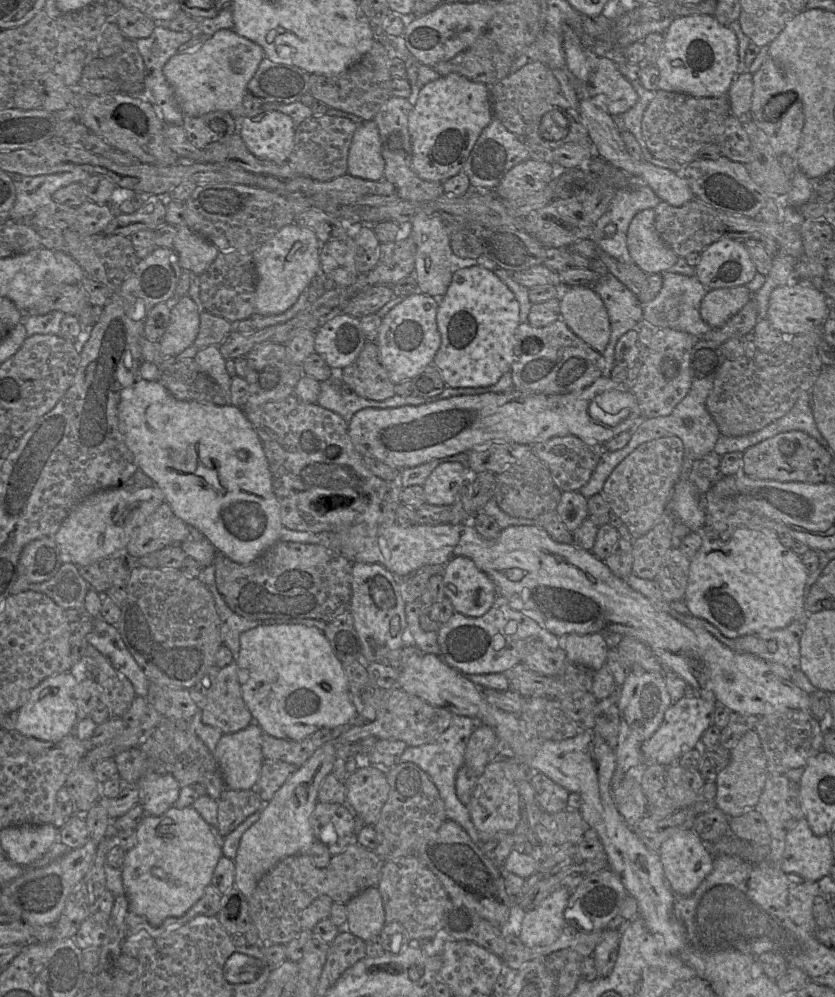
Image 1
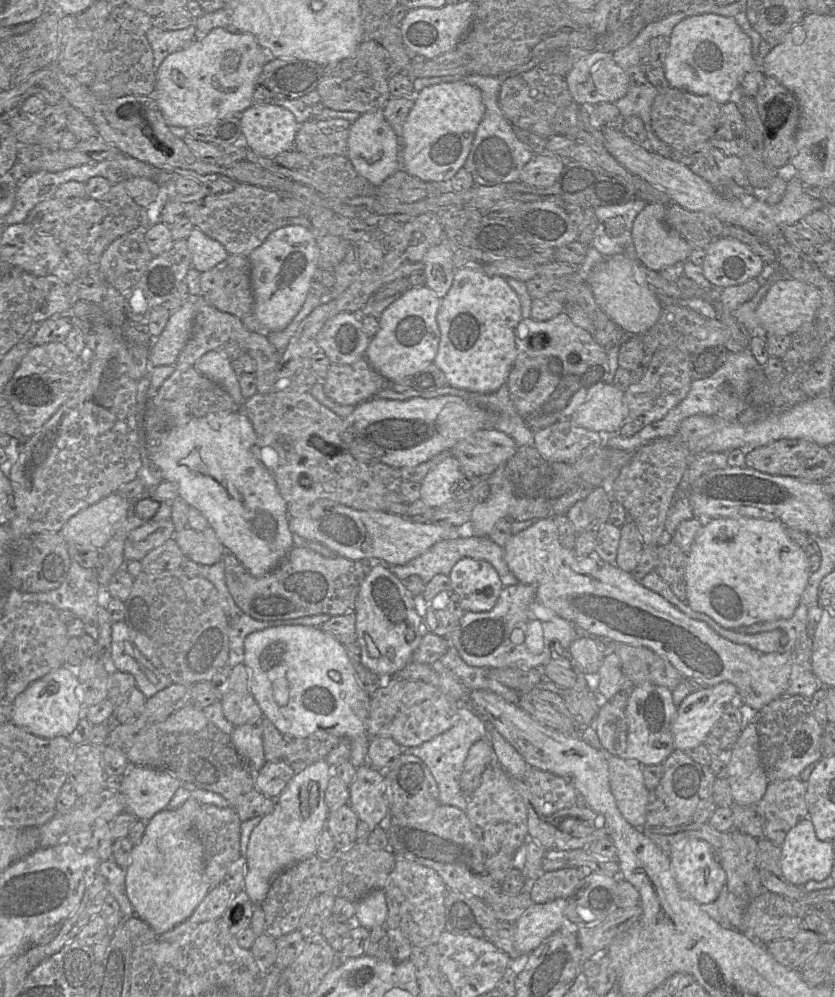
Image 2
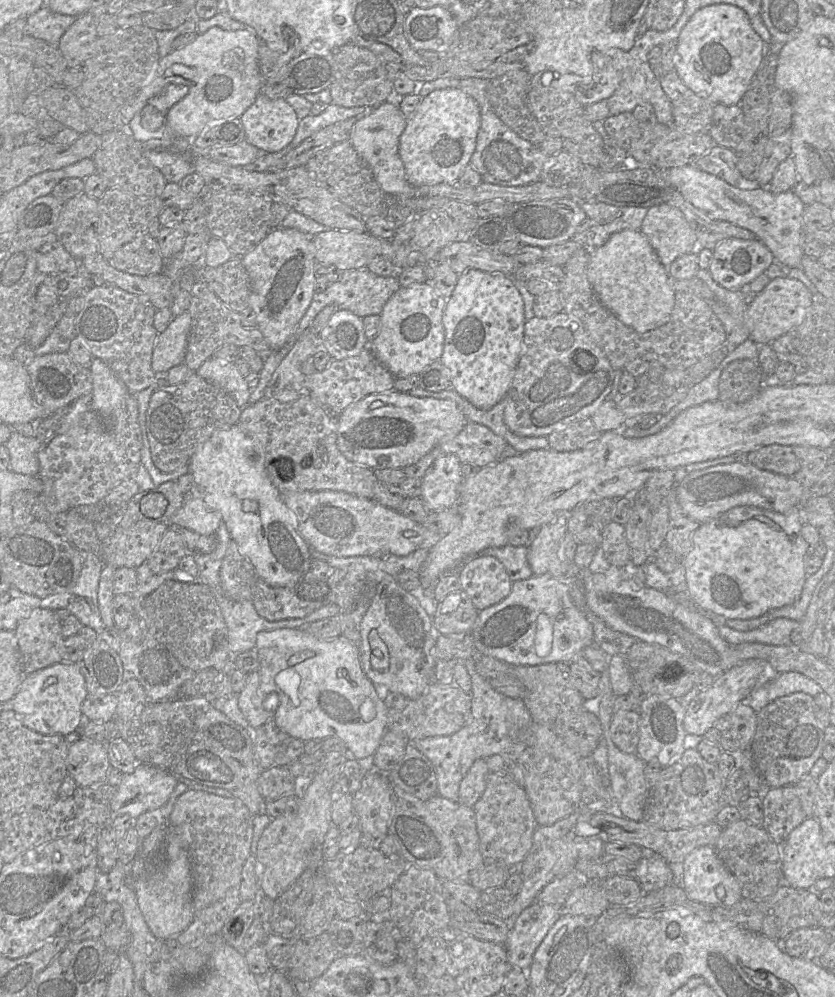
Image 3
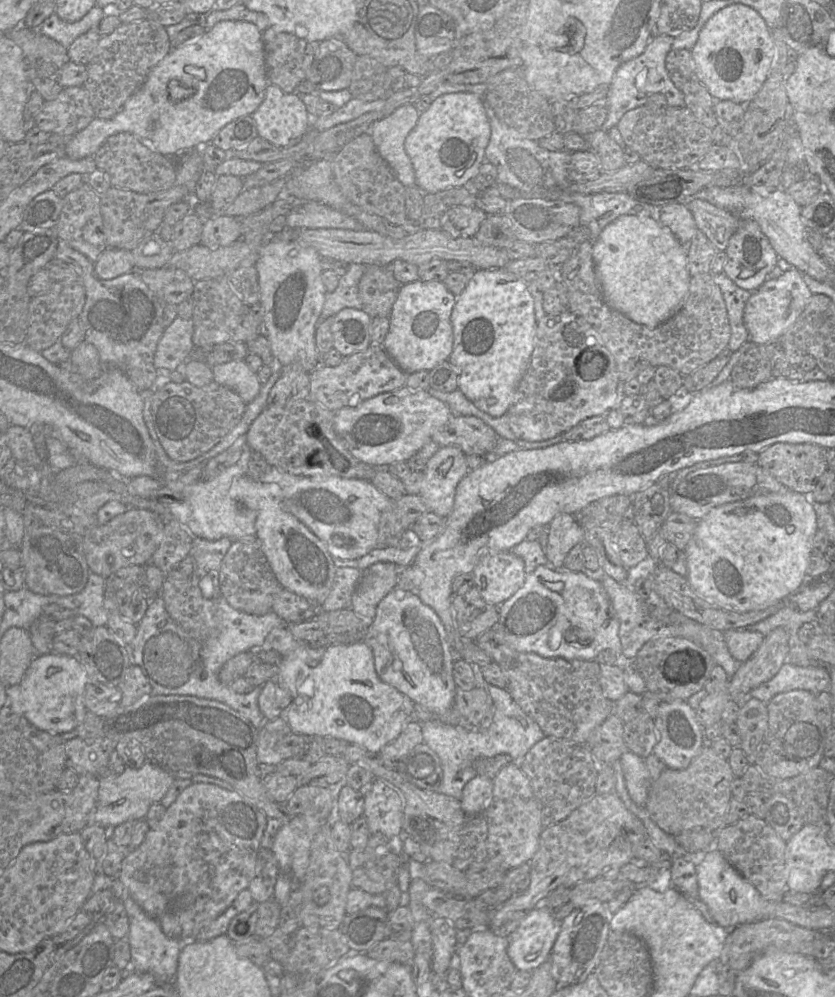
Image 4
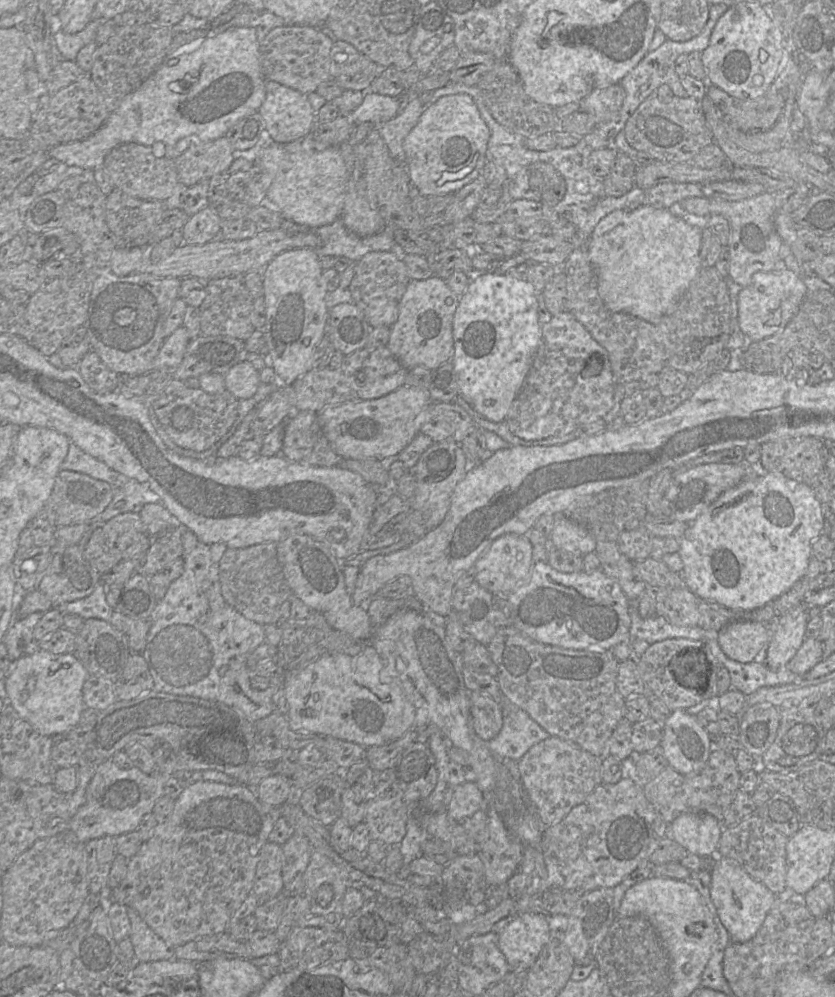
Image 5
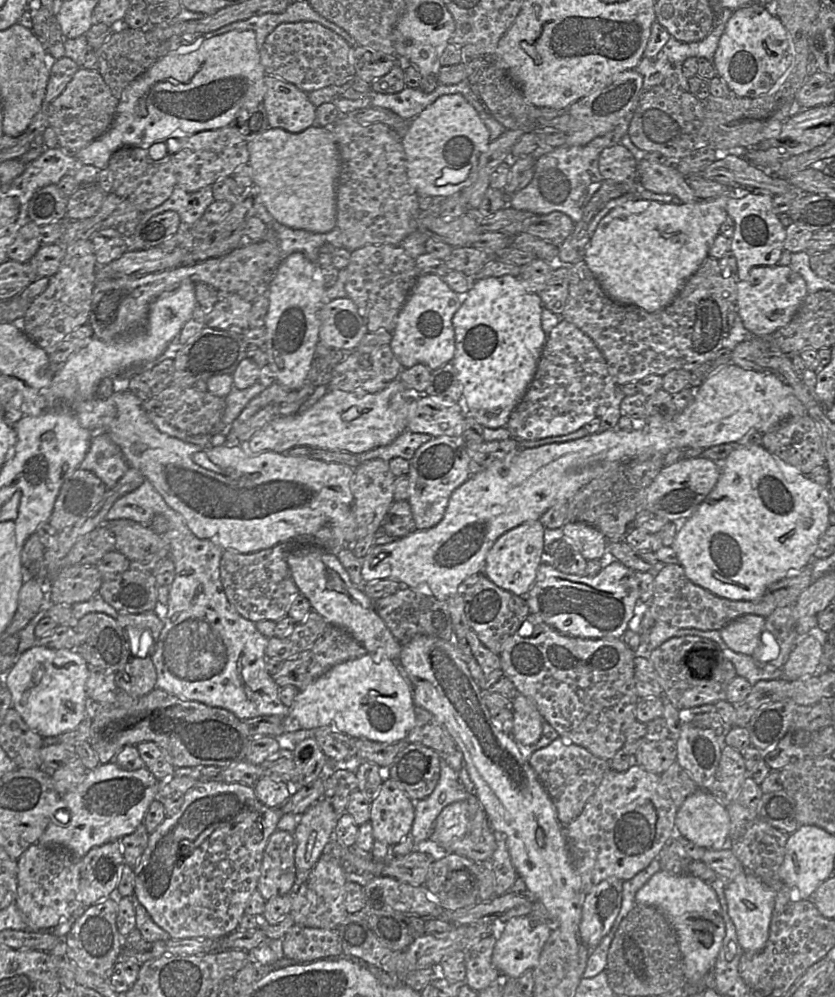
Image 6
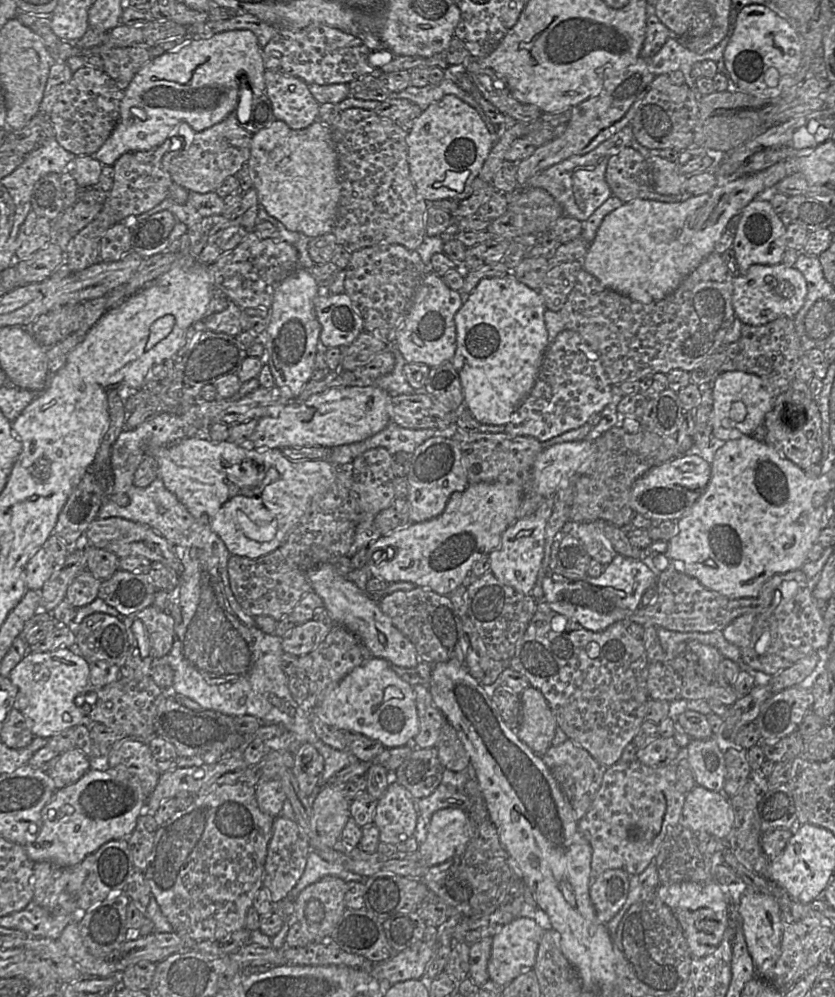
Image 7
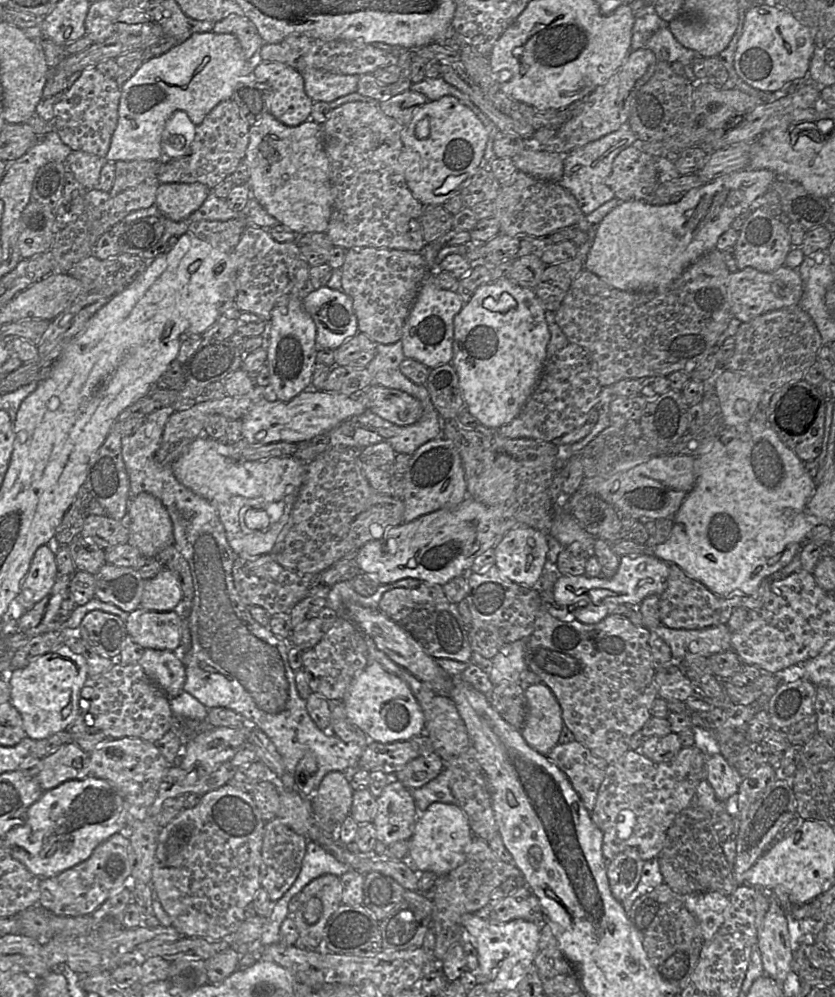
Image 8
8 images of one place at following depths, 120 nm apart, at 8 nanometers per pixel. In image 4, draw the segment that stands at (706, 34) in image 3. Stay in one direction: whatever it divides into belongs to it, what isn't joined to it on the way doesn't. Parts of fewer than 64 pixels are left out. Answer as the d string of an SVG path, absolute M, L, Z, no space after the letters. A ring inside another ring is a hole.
M734 3L719 10L705 23L691 53L696 78L715 100L747 105L768 77L775 44L771 30L759 13L750 6Z

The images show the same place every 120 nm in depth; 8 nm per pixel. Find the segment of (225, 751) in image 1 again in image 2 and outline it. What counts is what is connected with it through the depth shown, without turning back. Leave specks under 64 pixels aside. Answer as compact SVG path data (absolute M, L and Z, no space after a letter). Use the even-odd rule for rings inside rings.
M257 725L234 726L230 734L231 742L239 756L252 772L258 772L264 765L264 750L261 731Z

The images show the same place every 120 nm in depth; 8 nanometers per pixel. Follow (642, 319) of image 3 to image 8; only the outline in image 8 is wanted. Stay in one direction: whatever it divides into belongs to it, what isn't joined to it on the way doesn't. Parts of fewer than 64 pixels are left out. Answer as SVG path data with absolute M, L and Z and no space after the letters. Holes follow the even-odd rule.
M743 169L688 191L675 204L620 202L600 222L584 269L594 273L611 287L623 291L650 293L665 289L700 257L713 250L719 237L731 227L734 219L750 208L758 197L762 197L777 178L776 174L768 169Z

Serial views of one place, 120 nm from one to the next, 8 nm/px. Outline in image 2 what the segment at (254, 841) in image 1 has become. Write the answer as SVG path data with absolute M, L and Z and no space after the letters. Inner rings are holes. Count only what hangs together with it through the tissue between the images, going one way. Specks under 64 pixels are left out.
M325 759L295 773L275 800L273 811L262 817L252 830L245 856L245 892L255 906L264 901L273 879L279 873L315 855L317 839L326 826L329 812L325 803L325 790L331 776L333 767Z

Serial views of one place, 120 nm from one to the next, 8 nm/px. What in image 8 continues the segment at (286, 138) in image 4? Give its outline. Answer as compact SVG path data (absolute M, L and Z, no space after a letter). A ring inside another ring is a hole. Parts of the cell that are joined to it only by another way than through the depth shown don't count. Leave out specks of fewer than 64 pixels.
M260 61L254 67L254 74L259 83L269 88L269 112L287 126L298 126L311 118L313 100L307 95L302 74L280 62Z

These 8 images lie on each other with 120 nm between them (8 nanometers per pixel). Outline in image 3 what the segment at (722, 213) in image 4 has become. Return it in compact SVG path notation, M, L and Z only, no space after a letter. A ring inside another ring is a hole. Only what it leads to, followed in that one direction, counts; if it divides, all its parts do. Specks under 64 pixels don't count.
M676 189L670 190L670 199L666 202L682 211L691 229L696 234L697 249L713 250L715 245L726 238L750 240L756 238L750 230L725 220L710 217L704 211L688 202Z

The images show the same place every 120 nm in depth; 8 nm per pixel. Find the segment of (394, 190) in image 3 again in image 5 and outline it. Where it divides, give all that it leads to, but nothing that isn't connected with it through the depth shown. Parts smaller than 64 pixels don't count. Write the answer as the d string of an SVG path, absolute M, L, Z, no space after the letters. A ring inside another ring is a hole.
M419 99L411 100L393 119L379 128L379 133L386 143L391 156L401 163L406 163L403 142L409 132L416 126L422 113L430 105L423 105Z

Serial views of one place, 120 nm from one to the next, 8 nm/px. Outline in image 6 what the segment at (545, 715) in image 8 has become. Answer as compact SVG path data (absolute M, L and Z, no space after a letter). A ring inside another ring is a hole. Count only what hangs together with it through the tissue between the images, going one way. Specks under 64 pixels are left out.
M522 694L513 699L512 736L518 744L525 747L535 744L541 737L544 721L530 699Z

